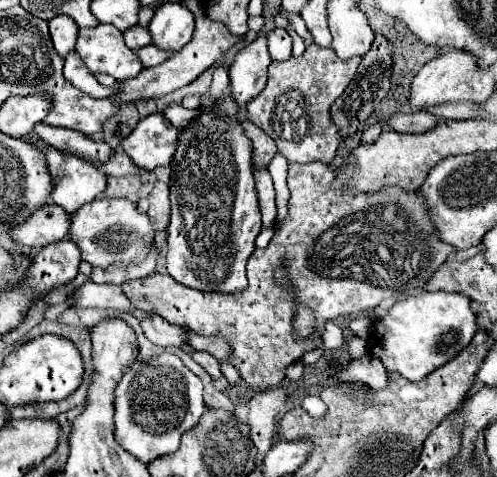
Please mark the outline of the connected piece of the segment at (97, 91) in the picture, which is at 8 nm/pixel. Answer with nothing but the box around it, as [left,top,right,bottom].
[63,50,117,98]

